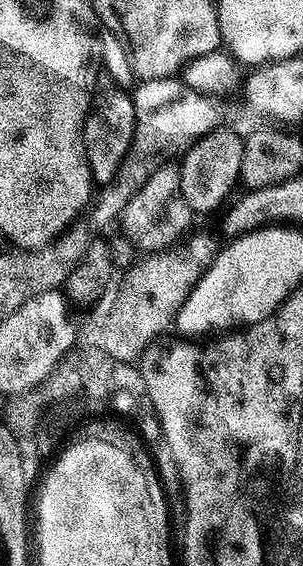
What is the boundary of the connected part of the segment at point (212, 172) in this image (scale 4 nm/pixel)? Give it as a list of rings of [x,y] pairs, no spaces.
[[[216,130],[208,136],[201,137],[181,157],[181,163],[178,165],[181,194],[191,207],[192,213],[211,212],[214,208],[222,209],[228,203],[227,195],[234,190],[235,184],[240,183],[244,137],[235,132],[223,131]]]

